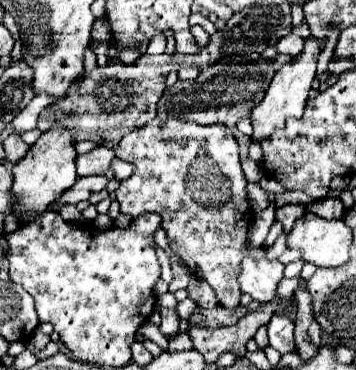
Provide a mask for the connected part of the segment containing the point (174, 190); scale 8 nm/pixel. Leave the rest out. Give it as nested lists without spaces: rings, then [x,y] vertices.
[[[151,120],[145,128],[141,128],[139,132],[129,132],[127,136],[123,136],[123,140],[113,148],[115,156],[125,160],[125,162],[131,162],[135,164],[135,174],[127,180],[121,182],[119,190],[115,192],[117,194],[117,200],[121,204],[121,214],[127,214],[131,218],[139,218],[143,214],[149,214],[149,212],[155,212],[161,216],[161,226],[163,230],[167,232],[167,240],[169,240],[169,248],[187,264],[187,268],[201,280],[205,280],[213,290],[215,290],[215,296],[219,300],[221,306],[225,308],[237,308],[239,306],[239,298],[241,298],[241,290],[239,290],[239,282],[237,282],[237,276],[239,276],[239,266],[241,266],[241,260],[251,256],[251,258],[261,258],[265,254],[263,248],[251,248],[249,242],[247,242],[247,230],[249,230],[249,222],[251,222],[251,208],[249,208],[249,200],[247,200],[247,180],[245,180],[245,174],[241,170],[241,162],[239,162],[239,146],[237,146],[237,140],[233,136],[233,132],[227,128],[227,126],[221,126],[221,124],[213,124],[213,126],[199,126],[195,122],[183,122],[183,120]]]

